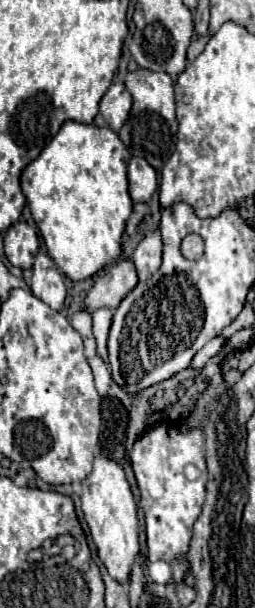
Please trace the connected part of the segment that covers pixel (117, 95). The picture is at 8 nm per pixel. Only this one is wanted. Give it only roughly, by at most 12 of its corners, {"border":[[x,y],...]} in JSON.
{"border":[[113,82],[99,102],[107,126],[117,132],[131,110],[131,94]]}

